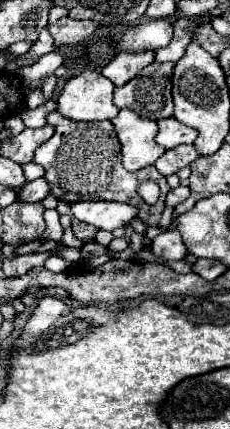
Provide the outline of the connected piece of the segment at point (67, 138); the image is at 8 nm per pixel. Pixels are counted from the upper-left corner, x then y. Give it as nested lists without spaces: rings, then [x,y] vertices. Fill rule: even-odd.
[[[57,111],[49,113],[47,123],[55,127],[55,135],[45,141],[37,151],[35,151],[35,163],[45,167],[45,179],[51,185],[51,193],[65,203],[75,203],[75,201],[123,201],[129,205],[135,205],[139,209],[139,217],[147,223],[147,227],[155,227],[157,221],[161,219],[163,207],[165,207],[165,195],[171,189],[165,181],[165,177],[151,165],[141,171],[127,171],[121,165],[121,145],[117,139],[117,133],[109,121],[71,121],[59,115]],[[143,179],[153,179],[161,187],[159,201],[155,205],[147,205],[139,193],[137,185]]]

